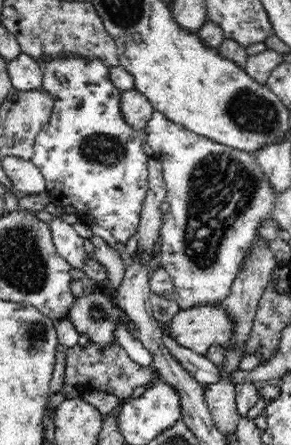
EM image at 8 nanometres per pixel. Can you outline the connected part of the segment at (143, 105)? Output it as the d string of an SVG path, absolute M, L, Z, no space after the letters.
M136 88L122 91L120 106L127 124L140 132L146 128L147 122L153 118L153 113L156 111L147 96Z

